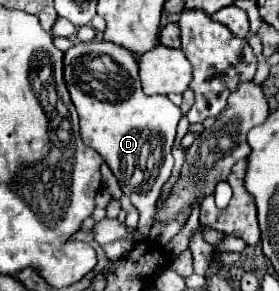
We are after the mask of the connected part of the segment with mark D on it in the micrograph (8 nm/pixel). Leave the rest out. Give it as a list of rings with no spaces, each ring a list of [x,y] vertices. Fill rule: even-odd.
[[[106,40],[88,44],[76,42],[66,50],[64,80],[80,116],[80,134],[84,144],[104,158],[118,178],[122,192],[138,210],[138,232],[150,232],[156,214],[156,200],[174,166],[172,144],[176,124],[182,116],[180,108],[174,106],[168,96],[146,96],[140,86],[138,62],[132,52]],[[94,60],[100,60],[104,68],[96,70]],[[126,70],[130,70],[130,76]],[[98,92],[104,94],[104,100],[94,98]]]

